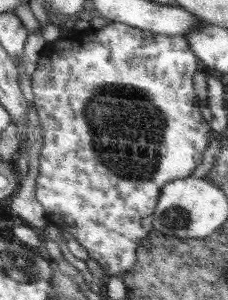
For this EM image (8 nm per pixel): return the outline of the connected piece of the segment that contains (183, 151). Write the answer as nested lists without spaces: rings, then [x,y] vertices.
[[[113,21],[101,29],[91,30],[91,38],[87,40],[73,39],[61,37],[55,42],[47,43],[39,57],[37,69],[32,74],[33,104],[39,116],[44,141],[39,154],[39,176],[35,180],[35,197],[43,205],[47,223],[70,233],[88,251],[89,258],[97,261],[105,269],[103,282],[107,282],[113,276],[125,276],[125,273],[136,264],[136,250],[141,240],[144,240],[154,228],[152,214],[157,206],[161,189],[172,180],[187,178],[201,164],[203,152],[209,146],[211,128],[201,116],[199,100],[193,85],[199,62],[195,58],[196,54],[191,52],[186,38],[156,34],[150,30],[141,30]]]

